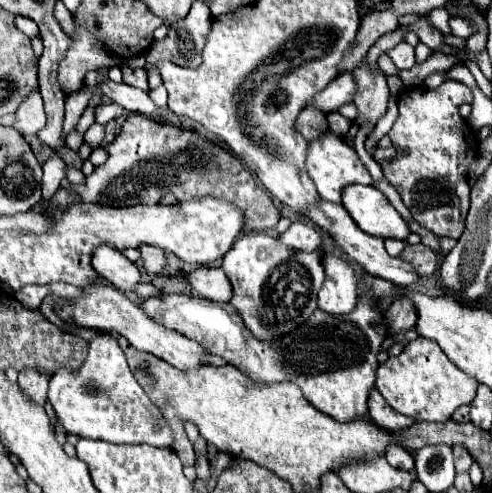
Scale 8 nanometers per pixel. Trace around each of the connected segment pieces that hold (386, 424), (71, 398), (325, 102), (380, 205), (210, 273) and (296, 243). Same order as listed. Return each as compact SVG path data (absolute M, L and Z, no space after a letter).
M373 388L371 394L369 394L369 416L379 428L383 428L391 434L401 434L405 428L415 424L415 420L411 420L409 416L403 416L403 414L395 412L387 404L387 400L379 394L377 388Z
M97 334L89 340L89 354L79 370L57 370L49 382L49 402L55 408L57 418L63 422L65 430L79 434L83 438L107 440L111 444L151 444L155 448L171 448L173 432L159 408L147 398L145 390L135 380L127 366L127 358L117 344L117 338L109 334Z
M343 72L327 88L317 92L309 106L319 108L323 114L331 114L337 112L343 104L353 102L353 98L355 98L355 78L351 76L351 72Z
M351 184L343 188L343 206L357 226L371 236L399 240L409 236L409 228L401 214L375 186Z
M199 266L193 270L189 276L191 286L207 300L213 302L229 302L233 296L231 282L227 280L223 268L209 268L209 266Z
M305 220L293 222L291 228L279 236L279 240L287 244L289 248L301 250L301 252L313 252L321 246L319 230L311 222L305 222Z

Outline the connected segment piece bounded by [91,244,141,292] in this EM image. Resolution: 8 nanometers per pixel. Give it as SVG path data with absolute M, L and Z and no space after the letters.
M101 244L99 248L95 248L91 264L95 272L99 272L105 280L109 280L115 288L123 292L133 290L141 280L139 268L109 244Z

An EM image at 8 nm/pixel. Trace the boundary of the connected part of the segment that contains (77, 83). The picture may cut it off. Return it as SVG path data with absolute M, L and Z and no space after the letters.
M75 24L75 36L71 36L71 46L69 46L67 52L65 52L65 58L59 62L59 74L57 74L59 86L61 86L61 90L63 90L65 94L79 92L79 90L85 86L85 74L87 74L89 70L111 68L113 64L121 64L121 58L111 56L111 54L105 50L105 44L103 44L93 32L87 32L87 28Z

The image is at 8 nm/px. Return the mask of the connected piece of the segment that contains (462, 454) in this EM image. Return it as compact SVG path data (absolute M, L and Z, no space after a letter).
M455 446L453 454L455 454L455 470L457 472L467 472L471 468L471 464L473 464L473 456L467 454L467 448Z

